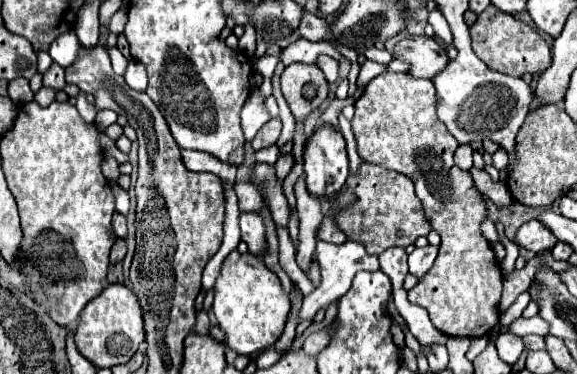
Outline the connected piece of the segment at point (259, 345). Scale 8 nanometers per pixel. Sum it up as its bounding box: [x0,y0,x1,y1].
[213,251,291,355]

